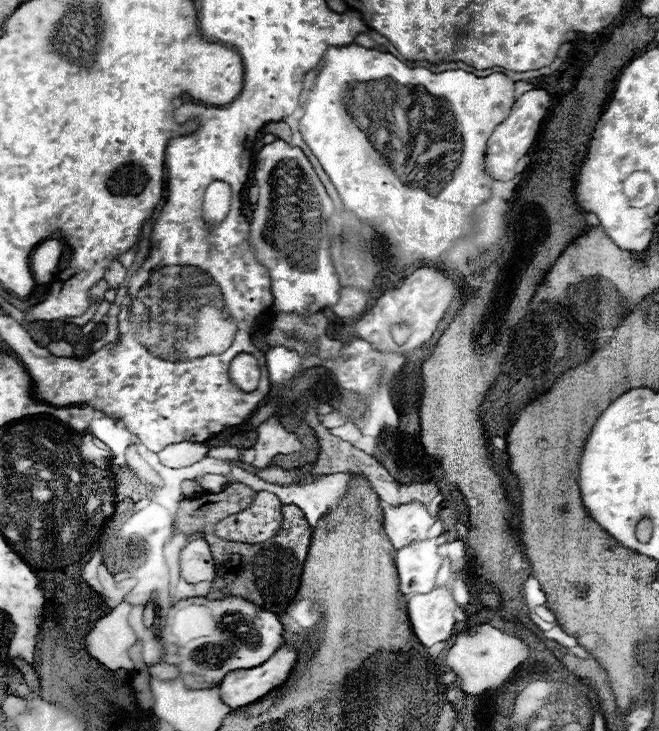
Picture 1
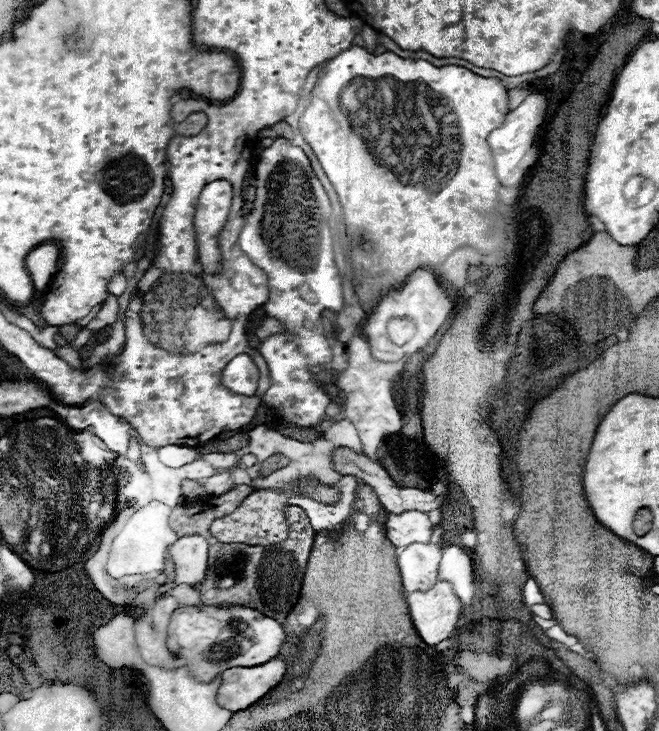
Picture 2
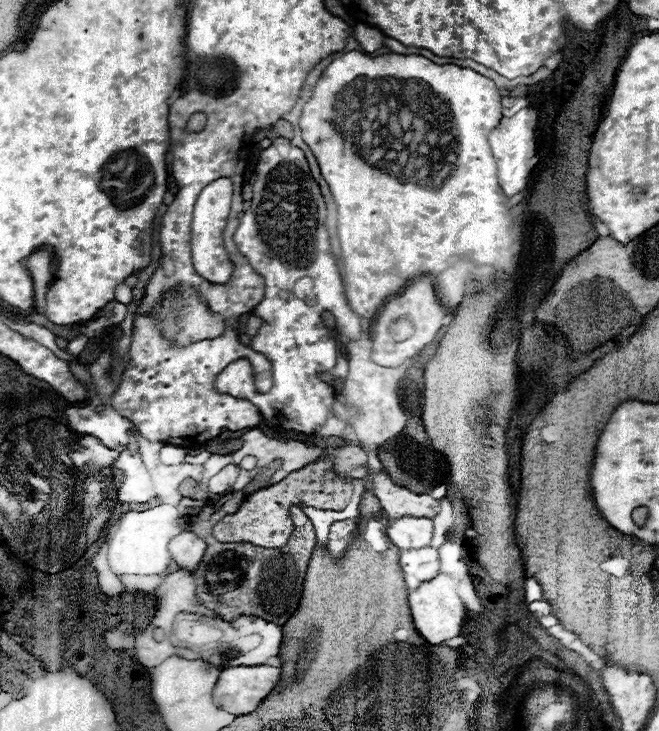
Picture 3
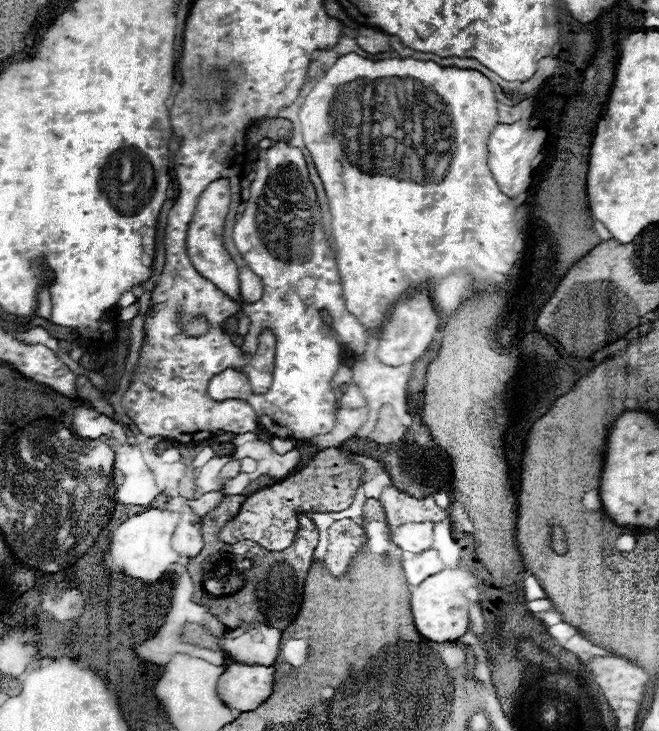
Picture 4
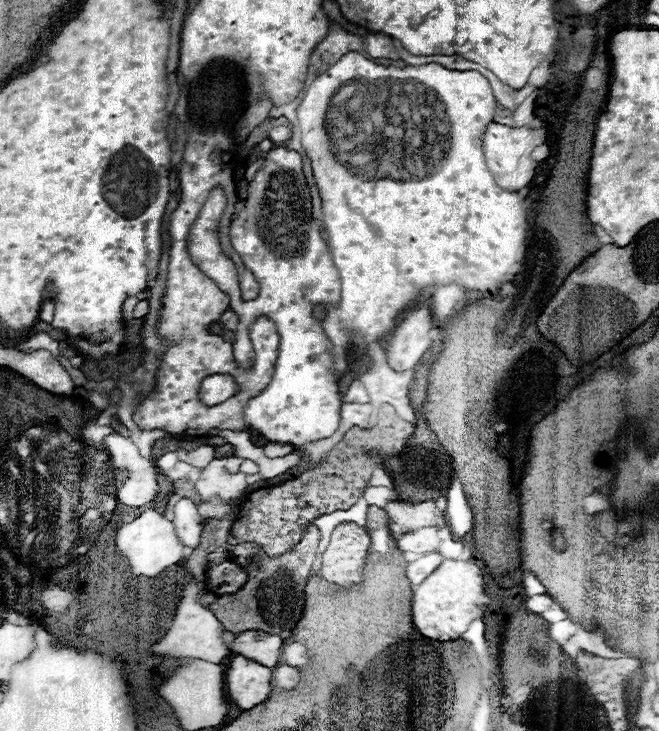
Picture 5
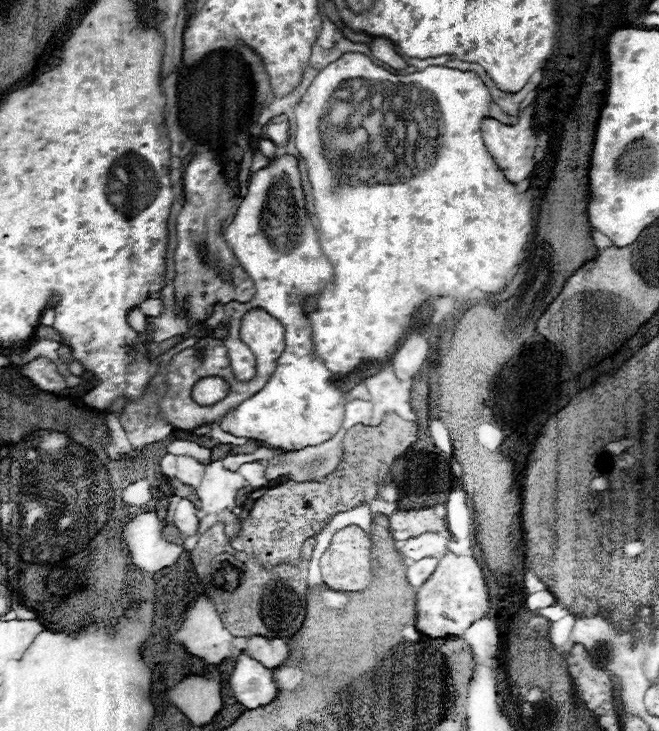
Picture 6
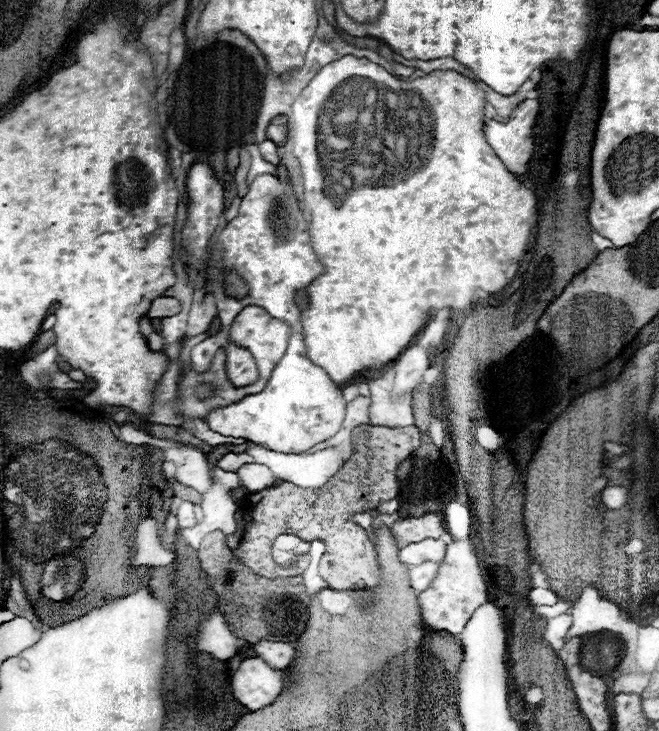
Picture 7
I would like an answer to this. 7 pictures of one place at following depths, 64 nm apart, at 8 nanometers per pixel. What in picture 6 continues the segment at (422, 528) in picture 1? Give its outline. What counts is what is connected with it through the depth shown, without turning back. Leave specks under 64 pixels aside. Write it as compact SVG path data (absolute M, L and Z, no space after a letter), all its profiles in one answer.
M424 534L418 538L406 540L406 542L398 544L398 550L404 558L410 558L410 560L420 560L420 558L432 556L434 554L434 534Z

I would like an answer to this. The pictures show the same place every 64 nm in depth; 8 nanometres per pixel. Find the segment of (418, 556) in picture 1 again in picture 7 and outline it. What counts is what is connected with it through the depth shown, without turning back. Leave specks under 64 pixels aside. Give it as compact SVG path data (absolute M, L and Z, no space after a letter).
M424 562L410 570L410 586L416 590L416 594L420 594L422 590L426 590L432 584L436 574L438 574L438 564Z

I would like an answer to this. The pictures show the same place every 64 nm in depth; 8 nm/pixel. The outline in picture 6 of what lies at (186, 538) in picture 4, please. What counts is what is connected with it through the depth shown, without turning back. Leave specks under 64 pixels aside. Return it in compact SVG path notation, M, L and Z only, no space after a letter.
M180 500L174 512L174 526L182 534L194 534L198 528L198 518L196 518L196 506L190 500Z

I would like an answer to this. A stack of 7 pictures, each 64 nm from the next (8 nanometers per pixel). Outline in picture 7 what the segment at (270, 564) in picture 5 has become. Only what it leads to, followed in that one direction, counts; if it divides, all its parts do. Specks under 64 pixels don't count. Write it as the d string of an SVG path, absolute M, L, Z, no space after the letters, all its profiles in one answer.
M220 532L204 540L204 546L198 550L198 556L202 560L202 568L214 578L214 588L220 596L222 616L230 622L232 632L238 638L250 644L258 644L260 640L296 642L300 638L308 622L306 604L310 604L310 598L302 584L302 576L276 580L256 576L228 550Z

